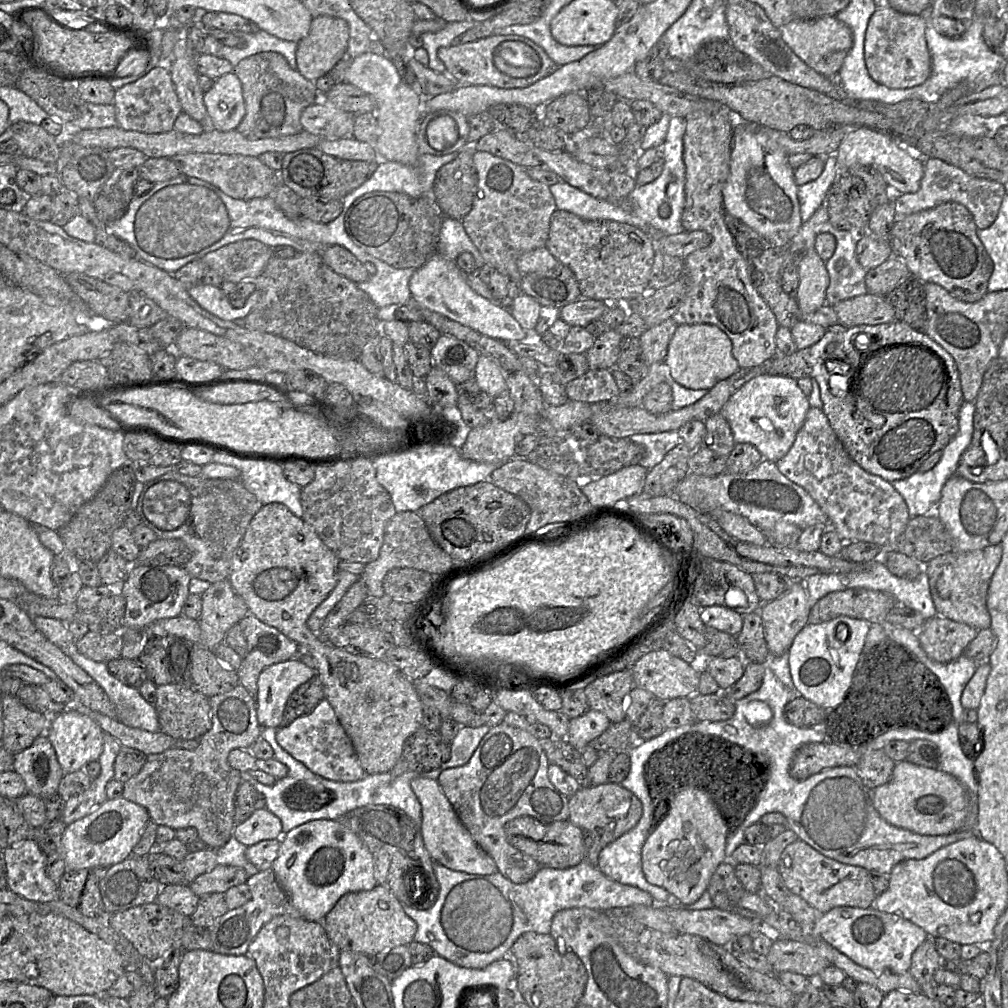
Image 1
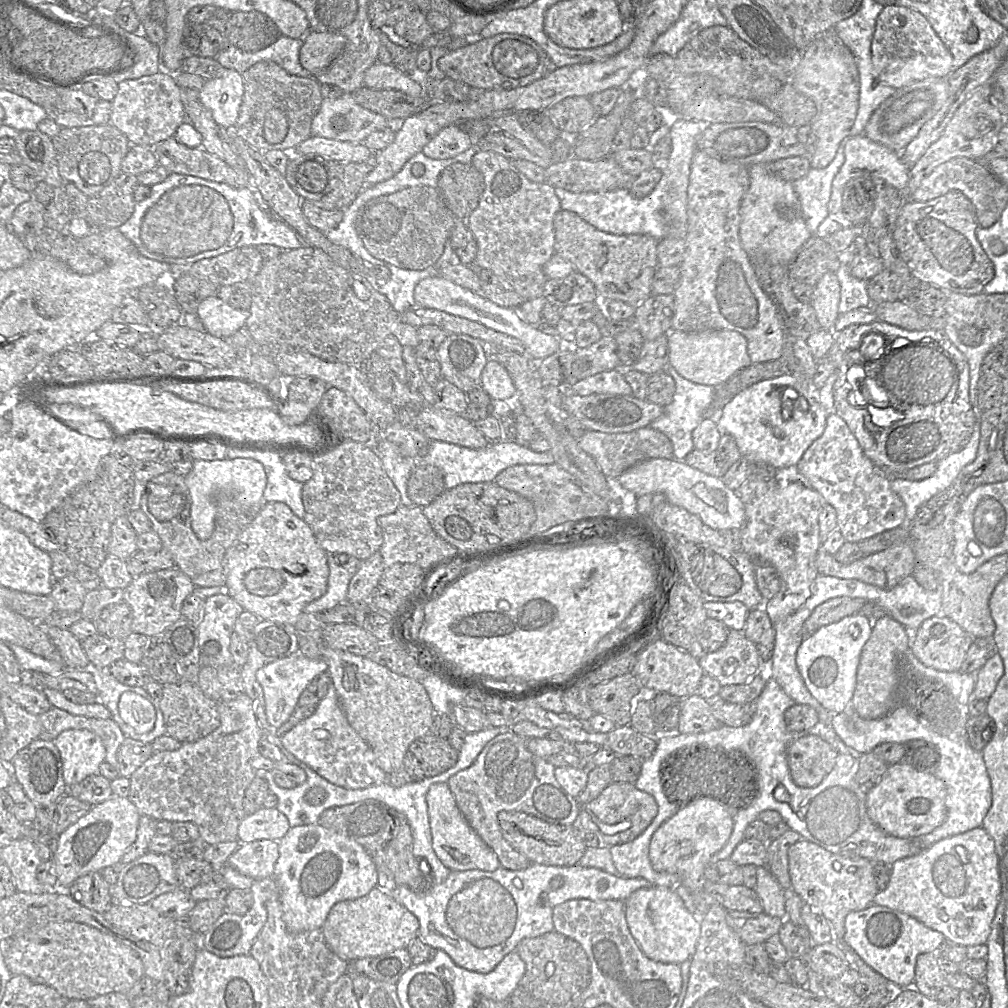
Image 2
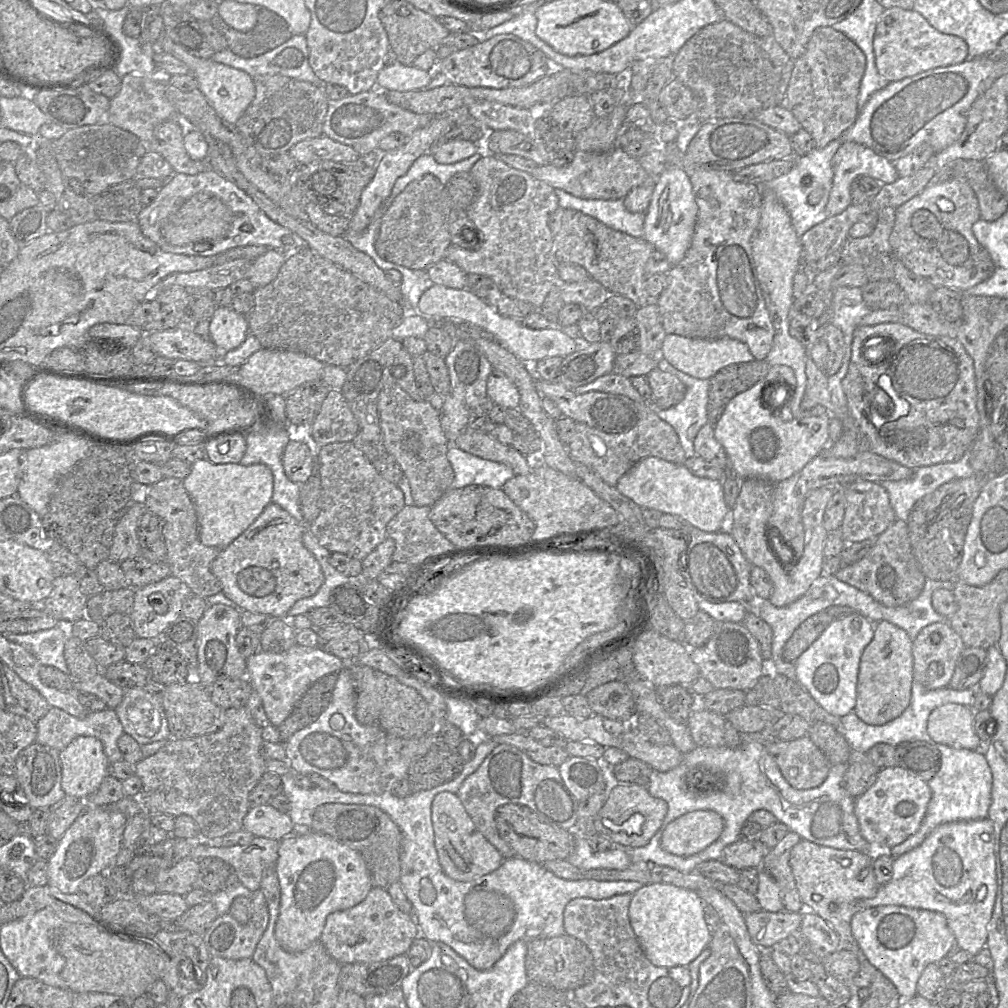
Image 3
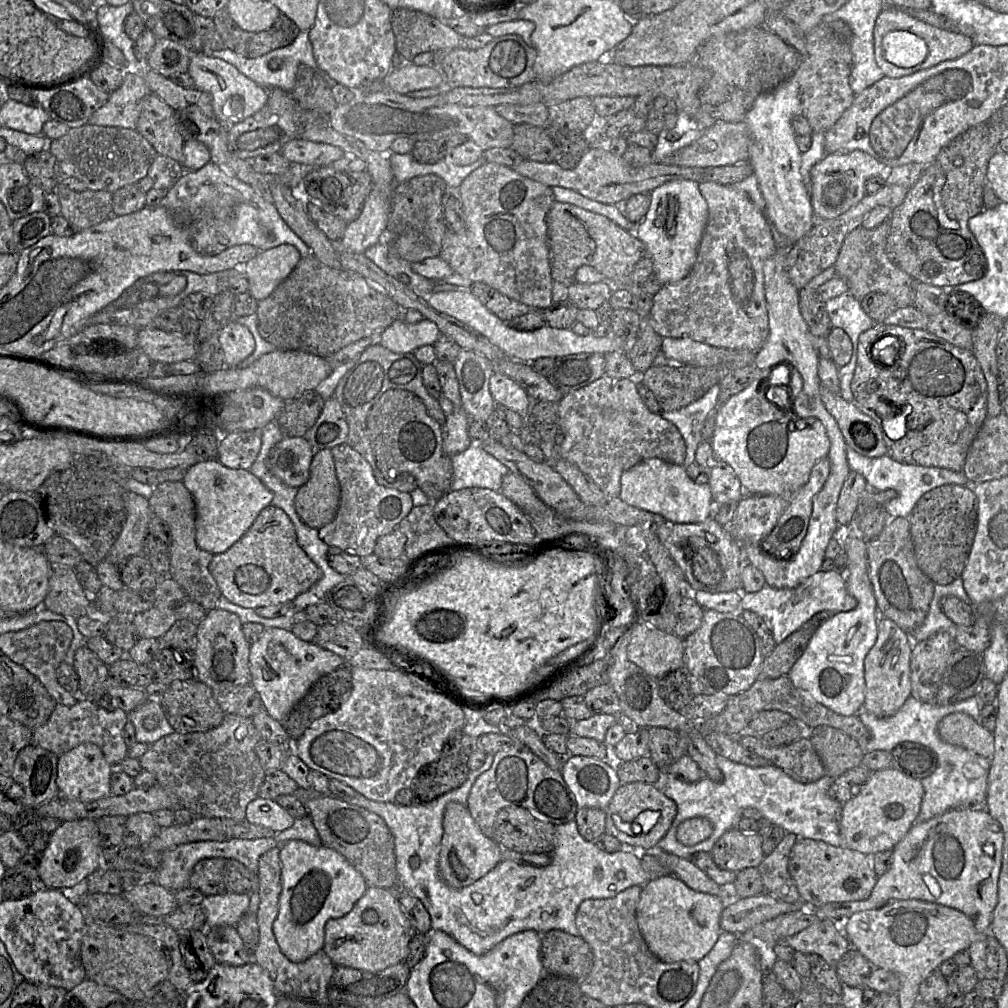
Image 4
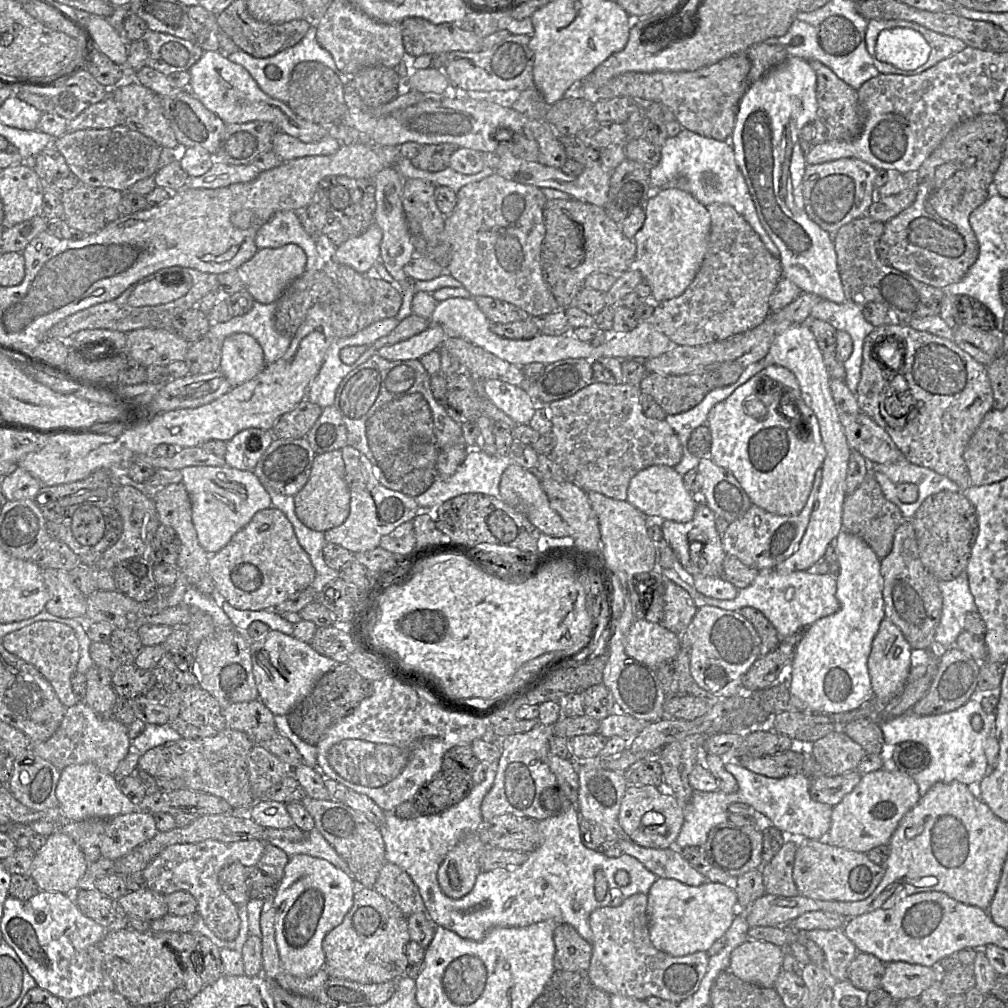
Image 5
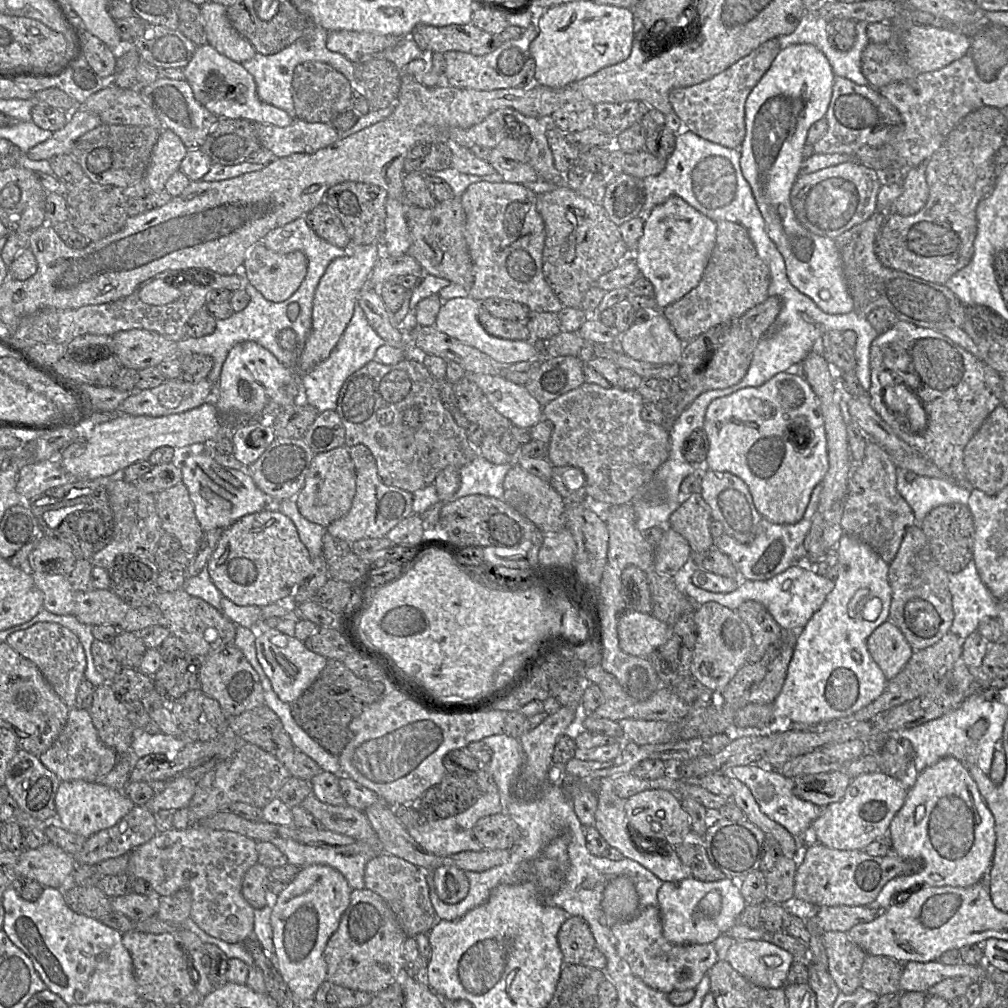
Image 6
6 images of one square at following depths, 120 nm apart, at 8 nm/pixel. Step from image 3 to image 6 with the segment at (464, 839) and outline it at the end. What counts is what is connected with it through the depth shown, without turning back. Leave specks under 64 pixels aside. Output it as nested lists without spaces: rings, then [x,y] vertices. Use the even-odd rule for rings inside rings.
[[[443,864],[433,870],[433,880],[439,898],[448,904],[463,900],[469,892],[466,872],[455,865]]]

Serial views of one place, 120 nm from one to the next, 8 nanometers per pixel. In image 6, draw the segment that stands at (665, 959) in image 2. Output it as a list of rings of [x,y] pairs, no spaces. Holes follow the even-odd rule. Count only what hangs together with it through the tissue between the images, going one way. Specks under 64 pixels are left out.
[[[689,877],[665,881],[657,893],[663,935],[674,944],[707,944],[738,924],[746,903],[738,882],[731,878],[705,882]]]

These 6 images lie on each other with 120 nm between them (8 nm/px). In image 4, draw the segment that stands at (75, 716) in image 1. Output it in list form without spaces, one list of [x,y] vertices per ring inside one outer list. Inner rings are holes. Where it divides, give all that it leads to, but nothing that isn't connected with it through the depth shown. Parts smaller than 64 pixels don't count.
[[[84,743],[58,756],[56,784],[62,797],[91,802],[111,795],[110,778],[113,770],[97,745]]]

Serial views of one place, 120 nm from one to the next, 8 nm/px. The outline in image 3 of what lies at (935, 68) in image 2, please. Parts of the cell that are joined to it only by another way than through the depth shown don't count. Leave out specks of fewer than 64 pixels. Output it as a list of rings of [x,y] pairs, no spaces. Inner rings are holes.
[[[899,7],[884,9],[873,40],[876,68],[888,82],[900,81],[924,71],[959,64],[968,58],[962,38],[936,30],[917,11]]]

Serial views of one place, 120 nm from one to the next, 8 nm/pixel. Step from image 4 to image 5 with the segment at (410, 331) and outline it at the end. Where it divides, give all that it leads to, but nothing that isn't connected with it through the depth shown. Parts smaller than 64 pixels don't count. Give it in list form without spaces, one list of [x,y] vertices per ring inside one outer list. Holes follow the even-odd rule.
[[[431,324],[423,332],[392,345],[381,347],[377,354],[384,359],[411,360],[420,359],[433,350],[438,350],[446,338],[446,333],[439,325]]]

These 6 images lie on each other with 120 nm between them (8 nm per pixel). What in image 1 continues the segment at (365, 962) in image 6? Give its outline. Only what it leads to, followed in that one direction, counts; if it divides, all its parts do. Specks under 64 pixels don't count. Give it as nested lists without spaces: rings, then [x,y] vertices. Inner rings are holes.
[[[385,884],[342,896],[322,921],[329,938],[340,950],[372,956],[384,949],[408,945],[414,940],[417,923],[406,914],[396,896]]]

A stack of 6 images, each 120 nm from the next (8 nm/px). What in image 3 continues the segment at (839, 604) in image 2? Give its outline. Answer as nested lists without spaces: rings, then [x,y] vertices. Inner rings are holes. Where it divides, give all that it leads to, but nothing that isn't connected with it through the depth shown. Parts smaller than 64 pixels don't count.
[[[829,606],[804,620],[786,642],[782,658],[786,662],[795,663],[800,655],[821,635],[835,620],[849,615],[849,610],[842,606]]]

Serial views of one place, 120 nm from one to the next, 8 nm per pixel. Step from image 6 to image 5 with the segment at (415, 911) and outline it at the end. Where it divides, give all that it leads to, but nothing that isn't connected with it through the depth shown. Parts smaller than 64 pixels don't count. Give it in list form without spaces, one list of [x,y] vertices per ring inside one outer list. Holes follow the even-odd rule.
[[[394,863],[385,864],[374,888],[407,917],[417,912],[425,912],[425,904],[417,885],[404,869]]]

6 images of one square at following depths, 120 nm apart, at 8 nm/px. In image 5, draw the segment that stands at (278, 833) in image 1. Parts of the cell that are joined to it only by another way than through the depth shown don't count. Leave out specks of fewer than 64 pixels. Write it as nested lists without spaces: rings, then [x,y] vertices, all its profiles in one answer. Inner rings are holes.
[[[257,800],[249,809],[249,816],[264,828],[287,829],[294,827],[287,804],[268,800]]]

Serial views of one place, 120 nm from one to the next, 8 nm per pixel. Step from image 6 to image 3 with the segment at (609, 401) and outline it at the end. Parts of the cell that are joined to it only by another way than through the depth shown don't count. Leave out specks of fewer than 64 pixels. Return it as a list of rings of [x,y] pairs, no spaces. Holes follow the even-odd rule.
[[[611,372],[598,377],[591,383],[577,387],[574,391],[577,394],[600,391],[623,395],[635,402],[639,412],[639,420],[635,426],[623,433],[606,433],[585,423],[577,422],[573,439],[566,444],[568,453],[575,463],[591,468],[611,486],[616,486],[619,478],[632,465],[647,457],[657,457],[675,464],[684,464],[685,453],[675,429],[658,417],[656,409],[642,398],[628,377]]]

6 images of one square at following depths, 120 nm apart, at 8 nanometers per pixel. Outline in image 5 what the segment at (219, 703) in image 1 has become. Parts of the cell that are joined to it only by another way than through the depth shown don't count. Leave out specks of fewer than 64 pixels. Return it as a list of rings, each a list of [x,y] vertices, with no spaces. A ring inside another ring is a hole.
[[[226,727],[214,736],[180,738],[141,754],[138,769],[151,776],[181,778],[185,788],[205,792],[226,800],[235,812],[248,812],[254,804],[251,792],[248,755],[254,742],[243,732]]]

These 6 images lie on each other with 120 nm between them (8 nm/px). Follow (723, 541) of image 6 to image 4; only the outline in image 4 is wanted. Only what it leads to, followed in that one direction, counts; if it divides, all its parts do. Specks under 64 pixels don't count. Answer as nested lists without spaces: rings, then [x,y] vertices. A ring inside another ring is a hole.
[[[827,457],[820,459],[812,468],[809,480],[792,496],[746,495],[737,505],[729,525],[733,538],[743,546],[759,546],[776,558],[790,556],[798,551],[804,539],[812,513],[813,499],[825,484],[830,473]]]

